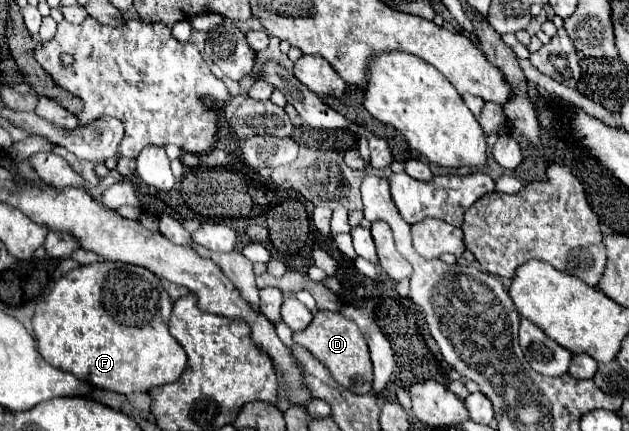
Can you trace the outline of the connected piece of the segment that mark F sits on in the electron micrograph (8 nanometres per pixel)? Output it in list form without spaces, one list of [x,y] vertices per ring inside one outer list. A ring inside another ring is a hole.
[[[98,261],[76,267],[60,277],[38,301],[32,327],[38,351],[46,363],[60,371],[72,373],[98,389],[130,395],[136,391],[150,391],[156,385],[172,383],[186,367],[186,353],[182,345],[168,333],[170,313],[172,299],[154,273],[128,263]]]

